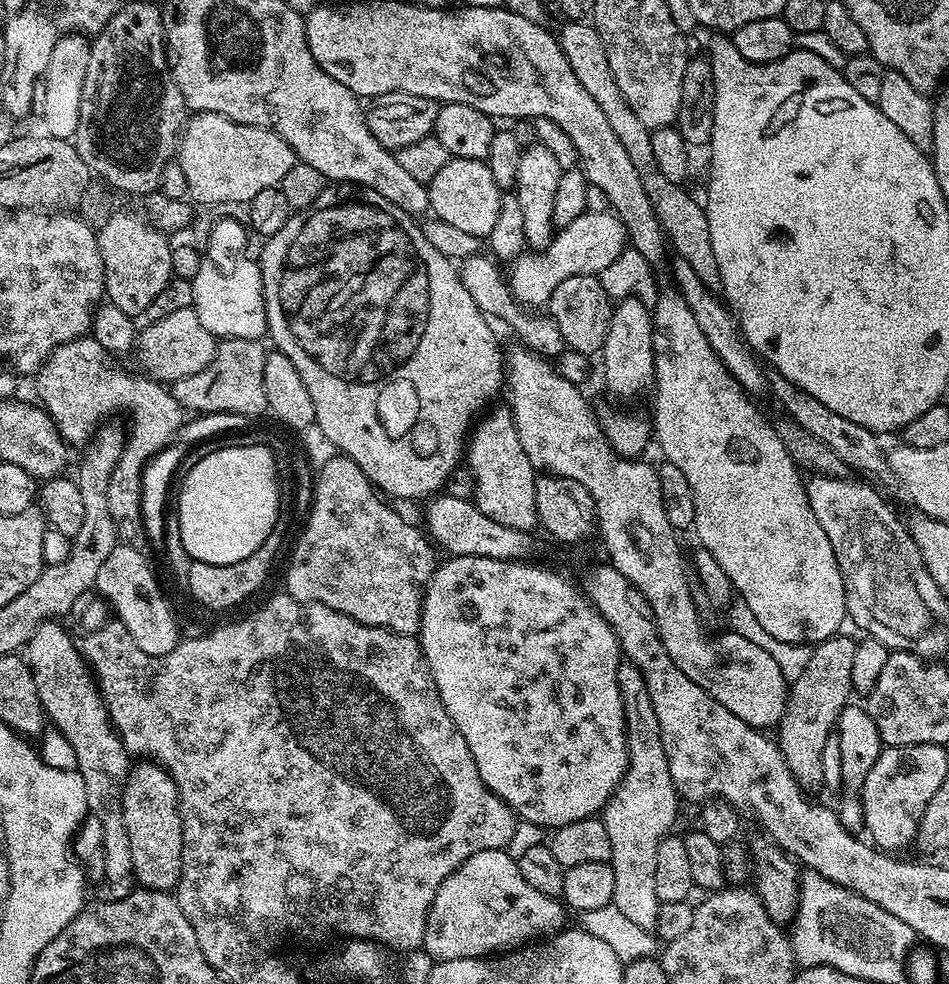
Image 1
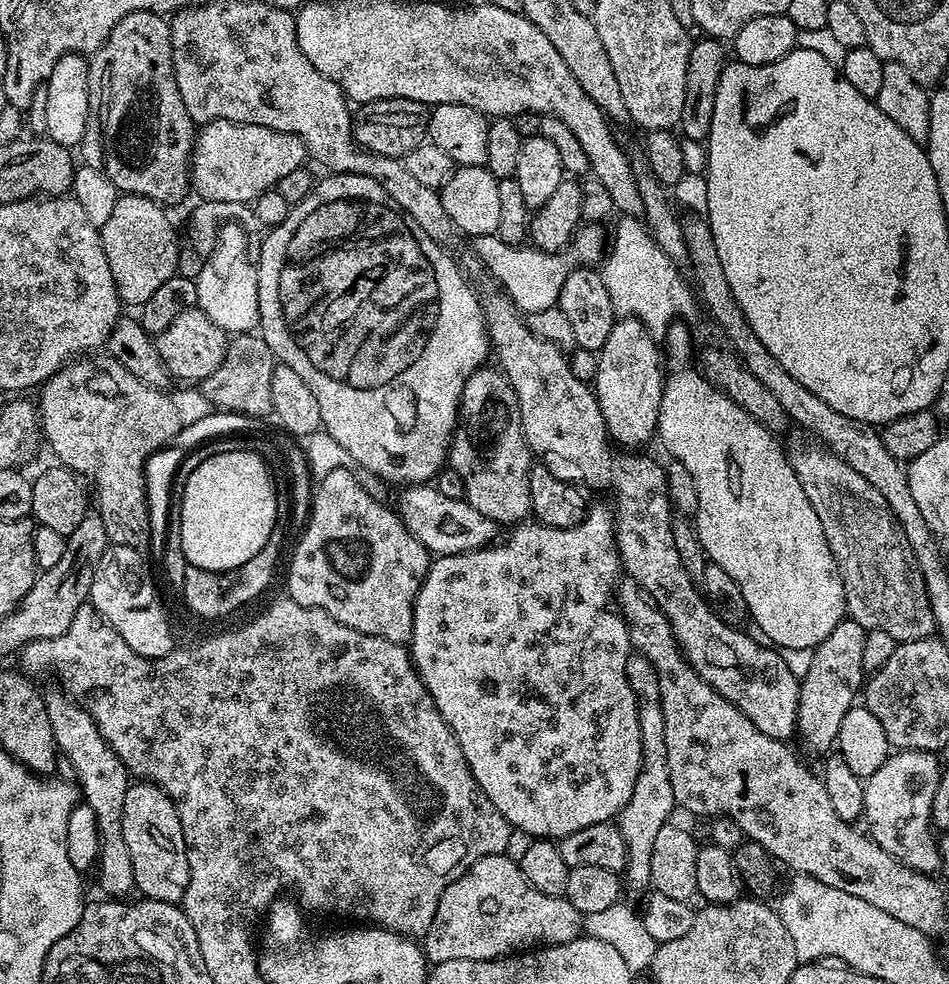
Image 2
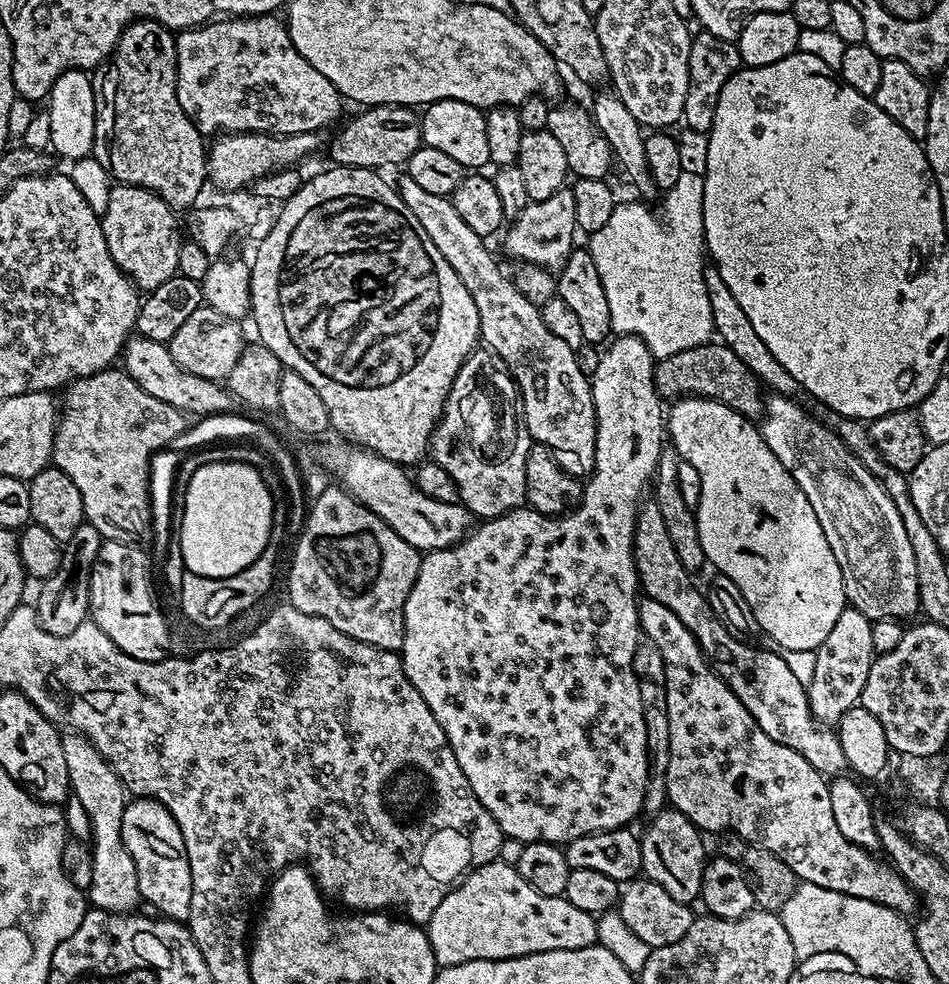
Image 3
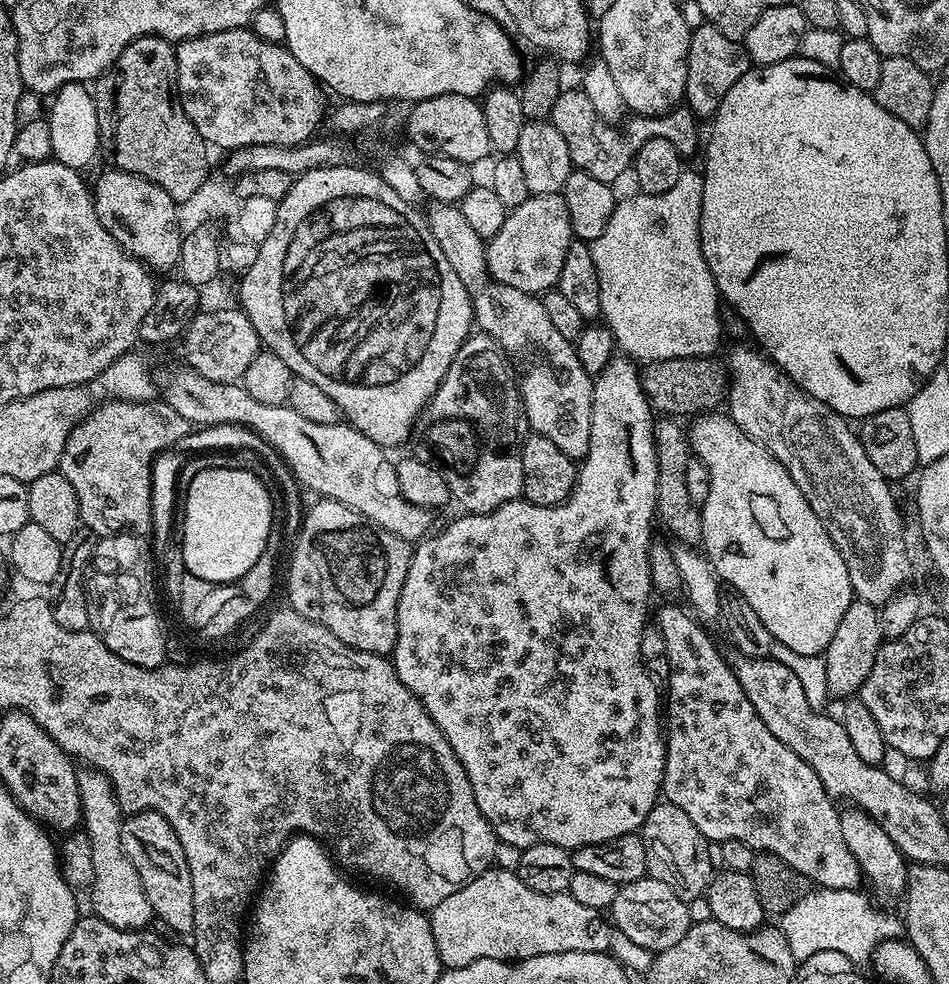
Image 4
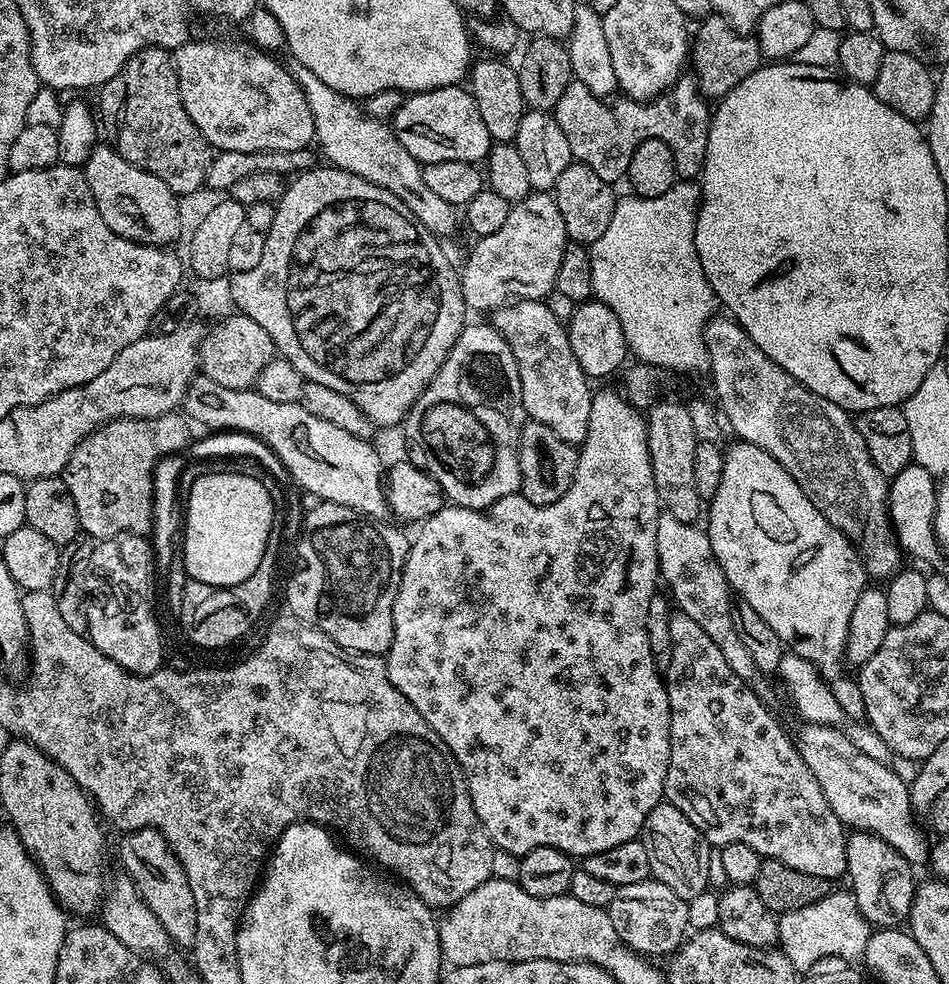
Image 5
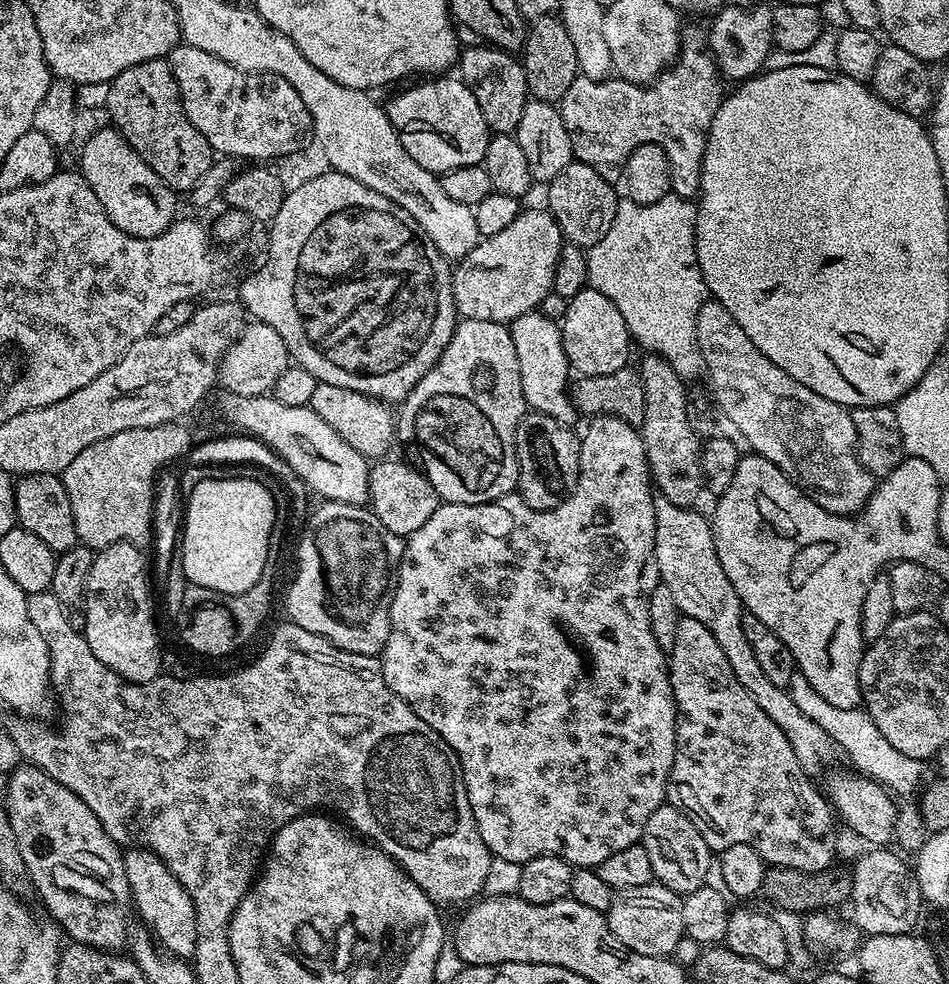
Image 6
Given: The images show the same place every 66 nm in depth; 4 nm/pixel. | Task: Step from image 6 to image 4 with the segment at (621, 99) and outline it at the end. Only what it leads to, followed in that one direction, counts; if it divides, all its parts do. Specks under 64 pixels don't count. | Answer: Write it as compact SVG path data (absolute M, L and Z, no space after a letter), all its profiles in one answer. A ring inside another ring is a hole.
M579 87L561 91L558 102L554 102L554 110L550 117L550 123L556 127L558 134L562 134L566 146L570 149L570 158L572 159L573 169L590 174L590 178L598 178L598 182L606 182L615 185L616 179L623 172L627 173L632 167L632 157L642 146L642 142L650 142L650 138L666 138L666 142L671 142L674 150L678 150L681 158L689 158L696 152L696 147L701 147L702 136L700 140L700 124L698 117L686 106L677 106L671 108L666 114L661 116L638 116L633 115L627 121L628 132L619 132L616 124L607 124L602 118L598 118L598 110L594 110L594 105L590 103L590 98Z

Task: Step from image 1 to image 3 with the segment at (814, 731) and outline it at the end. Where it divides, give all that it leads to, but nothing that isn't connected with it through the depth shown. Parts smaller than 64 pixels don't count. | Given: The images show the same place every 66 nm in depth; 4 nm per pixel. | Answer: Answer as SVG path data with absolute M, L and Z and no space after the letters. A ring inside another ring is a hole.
M846 606L838 617L838 622L834 622L834 630L830 630L826 642L822 642L815 653L814 678L810 678L806 686L810 710L821 725L836 726L839 725L842 714L859 705L866 678L870 678L870 666L877 655L874 650L872 621L856 608Z

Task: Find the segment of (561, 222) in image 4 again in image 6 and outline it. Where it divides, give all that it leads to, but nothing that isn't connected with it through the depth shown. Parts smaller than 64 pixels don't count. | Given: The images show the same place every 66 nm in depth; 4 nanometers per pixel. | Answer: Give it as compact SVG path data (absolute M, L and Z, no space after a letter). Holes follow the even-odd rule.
M525 207L498 234L490 234L481 238L470 250L470 254L459 257L458 263L452 268L452 293L457 313L465 320L489 320L499 324L508 324L517 320L522 314L539 309L540 303L552 291L554 270L558 266L560 247L566 243L564 235L552 213L540 208Z

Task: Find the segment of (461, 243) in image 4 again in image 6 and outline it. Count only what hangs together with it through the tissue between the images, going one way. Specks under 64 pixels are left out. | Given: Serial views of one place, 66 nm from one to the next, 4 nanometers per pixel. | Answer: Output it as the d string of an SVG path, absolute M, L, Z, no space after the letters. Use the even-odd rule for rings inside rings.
M533 310L511 321L510 331L514 338L514 354L518 354L518 374L522 378L525 405L533 412L554 418L559 424L575 425L578 413L570 395L570 369L559 323Z

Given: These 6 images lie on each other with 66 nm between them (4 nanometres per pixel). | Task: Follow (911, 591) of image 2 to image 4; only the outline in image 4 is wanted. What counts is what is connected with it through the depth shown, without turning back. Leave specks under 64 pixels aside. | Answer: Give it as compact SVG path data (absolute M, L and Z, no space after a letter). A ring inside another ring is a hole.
M736 344L726 355L727 415L747 436L754 438L771 456L778 458L790 478L794 478L798 490L802 490L806 502L810 502L814 514L818 514L822 526L826 526L826 534L830 534L834 546L838 546L838 554L842 554L850 574L855 599L883 606L907 585L904 583L912 572L908 544L904 541L904 524L900 521L900 508L892 497L893 485L882 474L878 474L878 466L866 458L866 450L859 435L853 425L852 428L848 425L851 423L845 417L830 410L826 402L818 402L818 398L802 391L763 351L752 348Z

